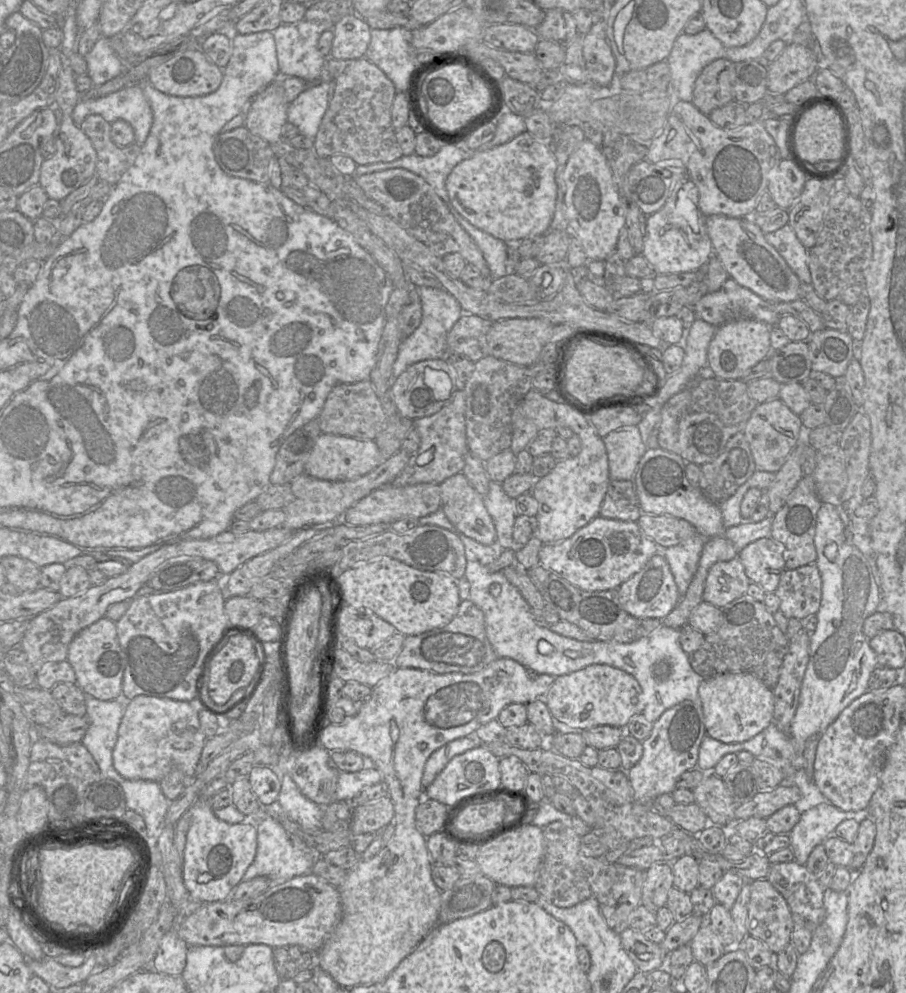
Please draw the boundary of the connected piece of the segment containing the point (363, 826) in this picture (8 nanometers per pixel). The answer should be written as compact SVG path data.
M384 797L364 805L358 805L349 824L349 831L353 835L374 833L381 831L394 818L394 807L389 797Z

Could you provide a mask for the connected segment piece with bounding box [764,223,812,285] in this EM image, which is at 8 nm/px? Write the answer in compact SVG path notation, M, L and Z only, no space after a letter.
M787 223L780 229L765 233L765 240L783 257L791 270L804 285L812 285L809 271L809 250L797 238Z

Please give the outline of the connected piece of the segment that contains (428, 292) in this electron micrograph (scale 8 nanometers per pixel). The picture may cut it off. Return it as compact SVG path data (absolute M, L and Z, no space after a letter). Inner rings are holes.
M417 287L422 304L422 319L416 330L403 339L392 366L392 380L396 379L410 365L423 360L446 358L447 335L463 314L458 301L443 288Z

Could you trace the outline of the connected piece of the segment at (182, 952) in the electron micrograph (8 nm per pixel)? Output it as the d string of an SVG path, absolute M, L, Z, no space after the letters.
M172 928L161 939L159 947L150 963L150 966L145 969L152 969L160 974L181 976L186 965L186 956L188 949L189 945L178 935L176 929Z

